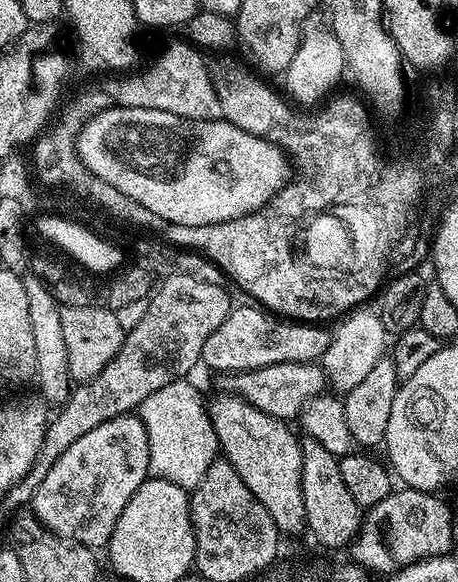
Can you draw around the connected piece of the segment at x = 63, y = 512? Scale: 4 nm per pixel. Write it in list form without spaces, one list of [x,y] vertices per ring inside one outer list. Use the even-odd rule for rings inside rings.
[[[137,413],[121,414],[80,436],[48,468],[48,476],[36,488],[32,512],[53,534],[91,548],[105,547],[120,512],[124,512],[124,504],[132,500],[132,492],[146,482],[149,474],[148,432]]]

